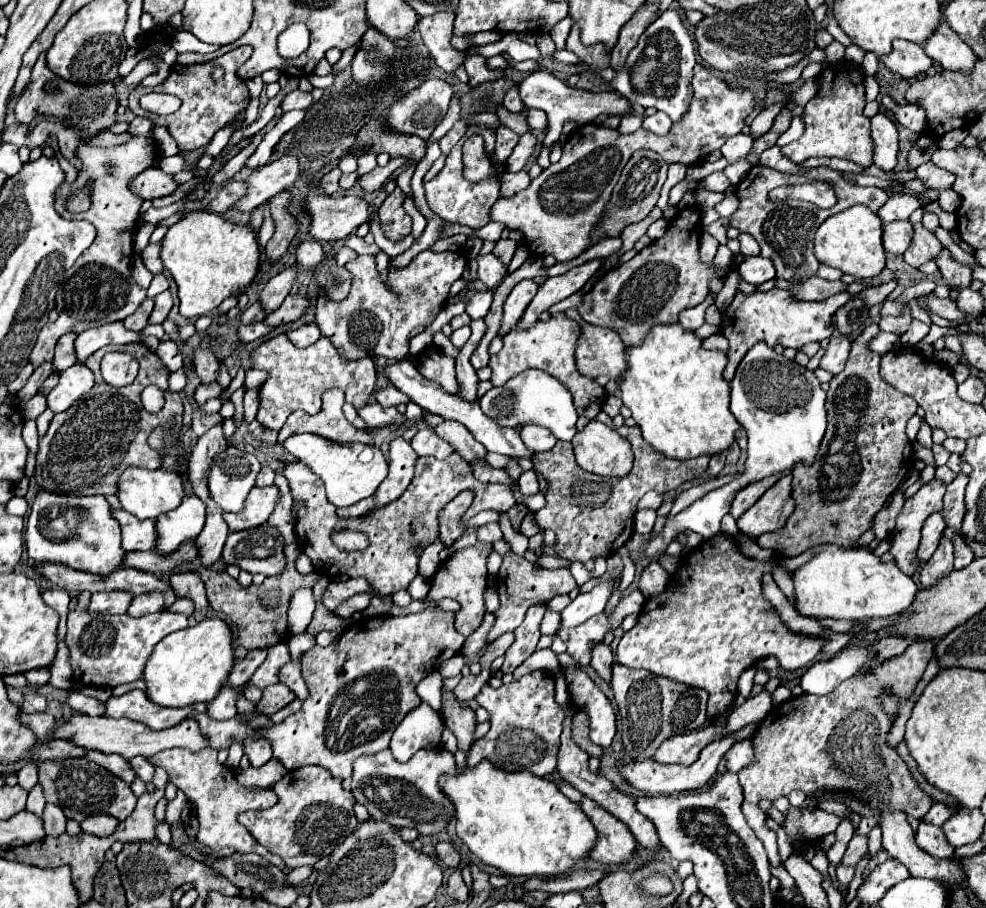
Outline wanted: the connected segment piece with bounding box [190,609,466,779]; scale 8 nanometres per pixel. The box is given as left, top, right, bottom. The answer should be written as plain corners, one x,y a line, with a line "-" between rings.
426,609
414,615
406,617
392,617
392,615
378,615
378,617
364,617
356,623
352,623
340,639
336,639
328,647
310,647
302,655
302,677
308,687
308,697
302,703
300,711
290,715
286,721
278,725
268,727
252,727
248,723
242,723
238,719
228,721
216,721
210,719
204,713
192,713
190,719
194,719
204,735
208,735
208,743
212,749
228,749
232,741
238,741
244,745
250,737
266,737
272,745
274,757
282,761
282,765
288,771
294,771
304,765
320,765
330,775
338,779
350,779
352,777
352,763
360,755
374,755
388,747
390,737
398,723
404,719
408,711
420,705
420,697
416,695
416,685
430,673
438,671
444,661
458,655
464,637
454,629
454,611
438,611
438,609

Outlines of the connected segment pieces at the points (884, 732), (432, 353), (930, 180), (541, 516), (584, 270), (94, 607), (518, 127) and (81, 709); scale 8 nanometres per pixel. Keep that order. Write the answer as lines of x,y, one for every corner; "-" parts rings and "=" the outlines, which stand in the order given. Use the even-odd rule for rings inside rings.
932,641
910,643
904,655
886,663
874,663
874,669
868,675
854,675
824,697
804,693
774,707
758,725
752,739
756,753
754,761
744,767
738,777
744,787
742,813
764,843
772,865
780,865
782,861
778,857
776,833
764,827
764,813
758,807
760,799
774,801
794,789
812,795
822,787
830,787
860,797
870,809
882,809
882,805
894,807
916,819
922,819
928,813
932,799
918,787
902,757
886,745
890,719
882,713
880,693
894,693
906,703
932,655
=
430,345
418,355
418,371
428,379
438,381
446,393
456,395
462,391
454,371
454,359
448,357
440,347
=
932,161
920,165
916,173
918,173
918,179
924,181
930,189
946,189
946,187
952,187
954,183
954,173
936,167
=
634,425
628,429
628,433
622,433
626,439
630,439
634,447
634,467
632,471
618,479
618,497
612,497
612,487
608,483
592,481
592,475
582,471
574,459
572,445
566,441
558,441
556,447
552,447
546,453
538,453
534,457
534,469
544,475
544,479
550,483
550,489
546,491
546,507
536,511
536,521
540,529
552,529
556,533
554,551
558,557
568,561
580,561
588,563
598,555
610,557
618,547
622,547
632,537
632,519
636,513
636,505
640,497
646,491
658,491
666,493
670,489
680,487
680,469
682,469
682,483
692,481
694,477
700,477
708,469
710,455
686,459
686,461
674,461
660,451
654,451
640,433
640,427
=
594,259
594,261
588,261
584,265
578,265
574,269
570,269
568,273
564,275
558,275
558,277
548,277
540,287
538,287
538,293
536,297
532,299
530,307
526,309
526,315
522,317
522,321
518,323
520,329
526,329
526,327
532,327
538,317
548,311
548,307
552,307
554,303
574,295
576,291
580,291
586,281
602,267
602,259
=
100,591
100,593
92,595
90,611
120,615
120,613
128,611
132,597
134,595
130,595
130,591
=
501,104
496,108
496,114
501,124
504,124
519,136
524,135
530,130
527,122
527,108
519,113
511,113
=
72,691
68,693
68,701
66,701
74,711
78,713
86,713
90,717
104,717
106,715
106,707
102,701
98,699
92,699
92,697
86,697
82,695
80,691

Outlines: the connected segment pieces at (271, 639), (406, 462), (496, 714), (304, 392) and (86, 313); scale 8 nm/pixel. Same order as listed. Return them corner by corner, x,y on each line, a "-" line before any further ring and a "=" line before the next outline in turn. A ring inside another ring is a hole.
190,561
190,563
182,563
178,567
174,567
174,571
166,573
166,575
156,575
158,579
168,579
172,573
180,573
180,571
196,571
200,575
200,579
206,585
208,591
208,601
210,607
214,611
220,611
224,615
230,617
230,621
238,627
238,643
246,649
266,649
272,647
284,639
288,639
288,623
286,623
286,611
288,611
288,603
292,593
298,587
314,587
314,583
318,581
316,573
308,573
302,575
296,571
294,563
286,563
286,571
282,571
282,575
274,575
274,577
266,577
262,585
250,585
250,587
240,587
240,583
236,579
232,579
226,571
216,571
216,569
206,569
202,563
198,561
=
396,437
390,443
390,473
374,495
376,499
374,509
384,507
386,503
392,503
392,499
398,499
406,491
414,475
416,459
418,459
416,451
402,437
=
532,671
498,689
484,685
476,703
490,713
490,731
472,745
468,765
476,767
484,757
506,771
532,771
548,777
556,767
558,751
538,751
538,747
560,747
564,709
554,699
554,677
550,671
=
286,335
272,337
270,341
262,343
250,357
252,365
256,369
264,369
270,373
268,381
260,387
260,409
258,409
258,421
264,427
280,431
288,415
296,409
302,409
310,415
316,415
322,407
322,393
326,389
338,387
346,393
346,401
352,401
356,409
362,409
372,393
376,391
376,369
374,361
370,357
350,361
338,355
336,347
330,343
330,339
322,337
310,347
298,349
290,343
=
136,117
132,121
132,139
130,143
124,143
122,147
89,147
87,145
80,146
77,150
77,156
82,161
82,169
78,171
78,176
73,183
65,181
56,192
55,209
58,215
62,215
64,219
86,219
92,225
96,225
96,239
94,243
76,259
74,267
70,267
70,271
66,271
62,283
58,285
58,295
56,295
56,309
58,309
58,319
54,323
46,323
38,335
38,341
30,353
30,363
34,367
42,365
44,361
52,361
54,355
54,347
58,343
58,339
64,333
82,333
90,327
100,327
106,323
114,323
114,321
124,321
130,313
136,311
136,307
146,299
146,289
138,287
134,277
132,277
132,231
136,231
138,225
138,213
140,213
140,205
142,199
138,195
132,195
130,191
130,179
134,179
134,175
146,171
146,167
154,167
154,137
152,137
152,121
146,117
-
88,179
92,179
92,207
84,213
68,213
66,211
66,201
77,189
85,187

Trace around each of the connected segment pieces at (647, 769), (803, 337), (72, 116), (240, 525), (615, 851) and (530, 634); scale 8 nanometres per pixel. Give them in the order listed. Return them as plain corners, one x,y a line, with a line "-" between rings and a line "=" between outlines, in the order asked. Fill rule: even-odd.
726,735
722,739
716,739
714,743
706,745
698,757
698,761
690,767
684,765
662,765
662,763
654,763
652,759
648,761
628,761
620,767
620,775
624,777
624,781
628,785
632,785
634,789
646,793
646,795
672,795
672,793
680,793
680,791
688,791
688,789
700,789
704,787
714,775
716,775
716,767
720,763
720,759
726,755
726,751
736,743
736,737
=
770,289
766,293
736,293
732,305
724,311
724,321
722,321
722,333
730,341
730,351
728,351
728,365
724,369
724,379
730,383
734,377
734,371
738,367
738,361
742,361
742,355
762,339
768,343
768,347
792,347
800,349
802,345
810,341
822,341
832,335
834,323
832,317
842,303
848,301
848,293
838,293
834,297
828,297
824,301
792,301
788,291
782,289
=
42,53
32,69
32,79
26,91
16,101
14,115
18,123
26,123
26,125
40,115
58,117
66,129
76,129
82,133
84,139
90,139
90,135
98,135
98,131
110,129
118,121
116,119
118,105
120,105
120,99
112,81
98,83
98,85
76,85
70,81
64,81
46,67
44,53
=
276,485
270,487
252,487
250,495
246,497
246,507
240,513
224,513
224,521
230,531
242,531
252,529
268,521
268,517
274,511
274,505
278,501
280,493
=
582,797
580,805
598,833
598,843
590,851
590,857
606,865
630,861
636,849
636,839
630,829
622,821
614,819
608,811
602,811
602,807
588,797
=
536,603
534,607
530,607
526,611
524,623
520,627
516,627
514,631
514,643
510,645
510,649
504,655
504,665
502,671
504,673
512,673
518,665
522,665
538,647
538,639
540,639
540,621
544,617
544,605

